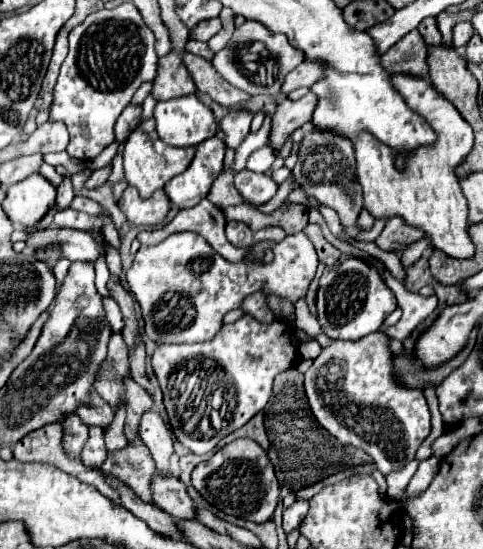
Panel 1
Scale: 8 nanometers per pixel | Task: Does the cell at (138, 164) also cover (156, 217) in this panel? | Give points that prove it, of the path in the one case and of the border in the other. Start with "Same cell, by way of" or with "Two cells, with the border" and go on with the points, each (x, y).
Two cells, with the border (128, 185), (137, 188), (139, 194), (144, 199), (150, 198), (156, 191), (164, 189)

